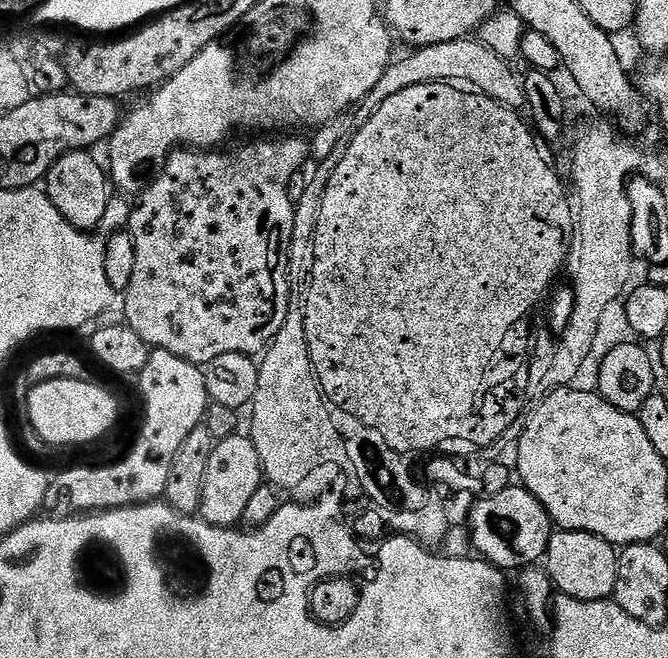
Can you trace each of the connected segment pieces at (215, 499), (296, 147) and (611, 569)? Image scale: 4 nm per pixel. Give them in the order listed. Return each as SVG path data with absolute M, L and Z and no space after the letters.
M235 434L216 441L214 454L210 454L210 467L206 469L206 482L202 486L202 502L199 519L216 528L230 528L240 524L242 513L250 503L250 497L259 490L264 480L264 468L260 465L258 450L247 435Z
M288 134L285 140L272 140L276 138L260 138L257 144L248 144L245 148L236 148L233 152L220 152L224 150L193 150L186 147L181 147L179 150L174 150L168 159L164 161L162 167L157 171L154 179L149 183L148 187L140 193L138 199L135 201L132 217L128 219L127 231L134 238L134 274L130 277L130 286L122 294L122 300L124 300L124 316L123 319L126 324L133 328L134 333L138 334L142 341L148 344L150 349L155 350L161 348L162 350L170 350L170 354L178 354L178 358L182 358L186 362L191 364L206 365L210 362L214 362L214 358L222 358L222 354L242 354L243 356L255 357L257 354L263 353L264 349L272 343L272 339L278 334L278 330L282 330L282 326L286 322L287 310L288 310L288 297L289 297L289 285L290 285L290 271L289 271L289 252L292 244L292 231L294 230L295 222L295 207L294 196L288 193L288 187L292 184L292 179L296 176L296 171L303 166L304 163L309 163L309 141L307 139L299 140L299 135Z
M553 531L543 563L555 591L575 600L607 600L616 591L617 545L606 542L594 534Z

